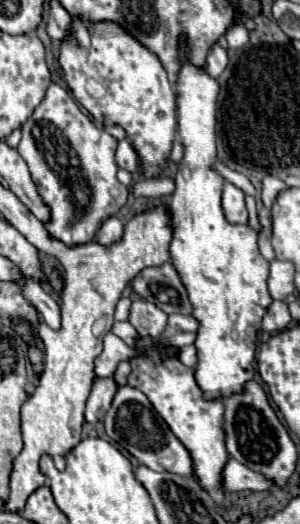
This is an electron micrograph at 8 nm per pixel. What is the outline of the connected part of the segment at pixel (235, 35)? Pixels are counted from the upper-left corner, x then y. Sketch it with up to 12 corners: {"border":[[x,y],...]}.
{"border":[[233,25],[225,35],[229,49],[243,47],[249,33],[243,25]]}

